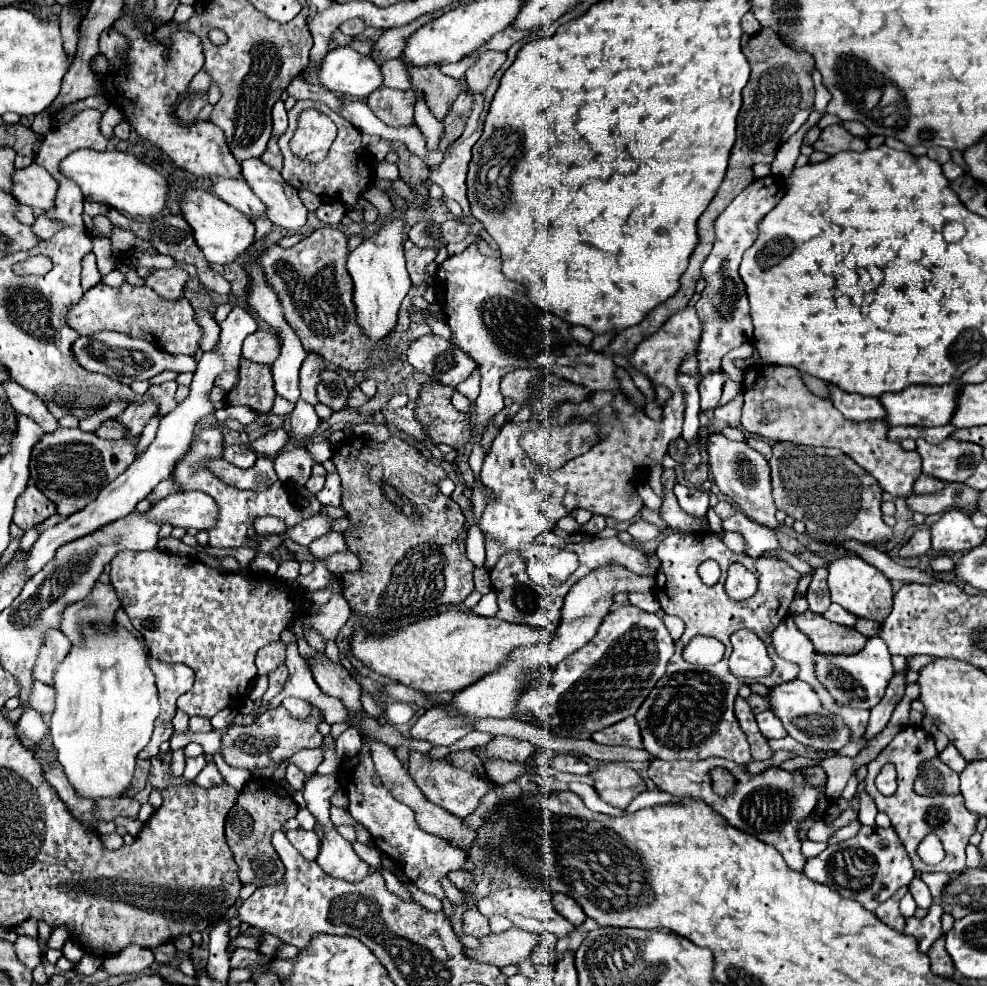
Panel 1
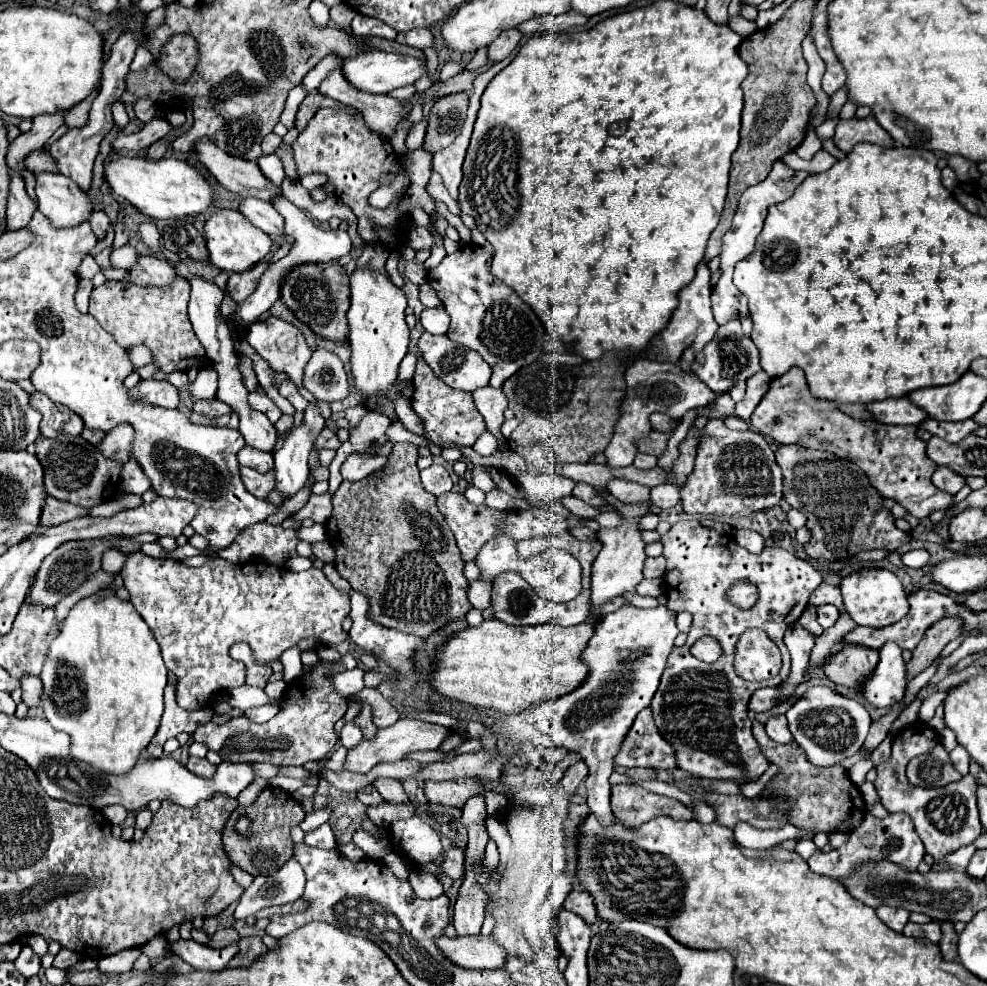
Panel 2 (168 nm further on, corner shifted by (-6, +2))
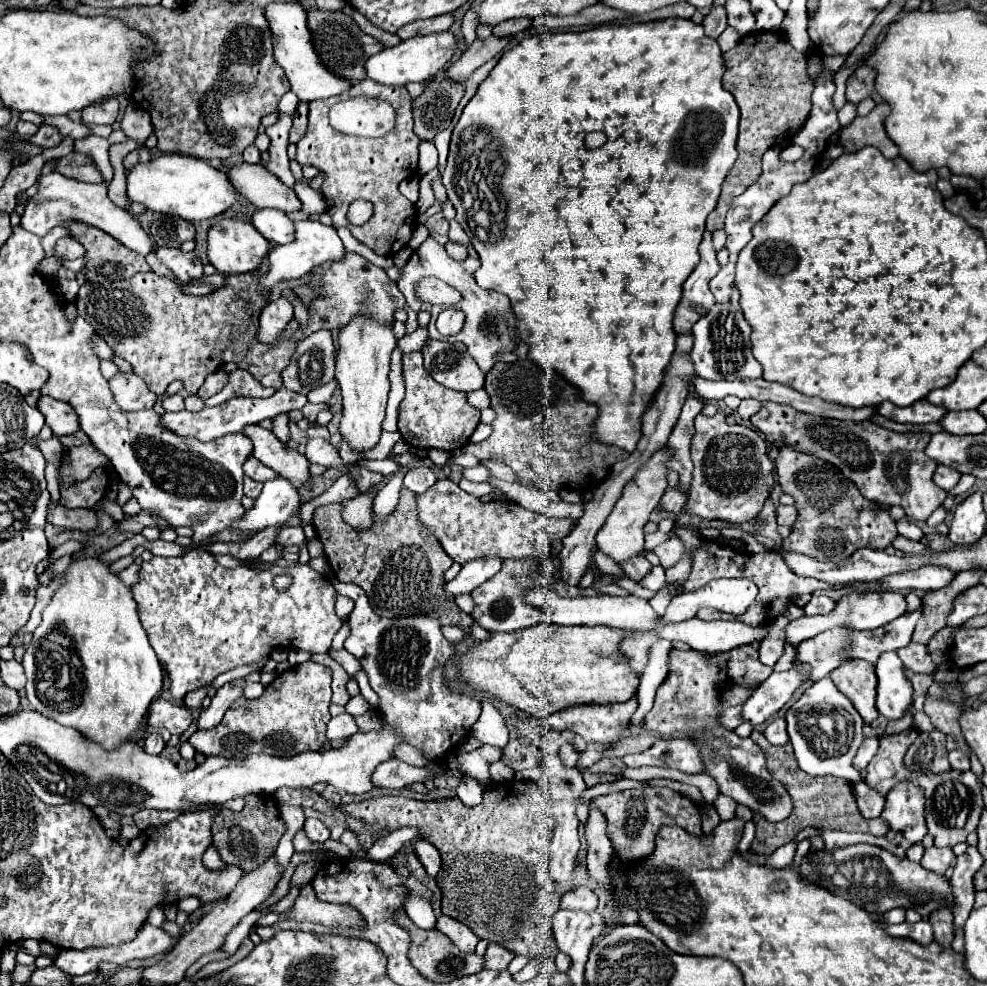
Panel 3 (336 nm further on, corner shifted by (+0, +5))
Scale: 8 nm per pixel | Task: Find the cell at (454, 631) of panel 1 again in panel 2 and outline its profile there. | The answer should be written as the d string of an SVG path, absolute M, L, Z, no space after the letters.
M497 618L483 620L477 628L463 628L451 638L447 638L435 658L435 670L431 674L431 688L441 696L467 702L473 706L487 706L499 712L519 712L529 706L537 706L545 700L555 700L569 690L575 690L587 676L585 664L579 660L581 650L587 646L593 636L593 626L577 624L569 628L561 628L557 624L539 624L539 626L509 626L505 622L497 622Z

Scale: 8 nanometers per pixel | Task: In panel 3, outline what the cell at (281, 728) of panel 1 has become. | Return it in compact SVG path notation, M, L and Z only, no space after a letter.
M313 661L289 667L281 675L273 679L271 685L265 687L265 693L257 699L243 701L235 707L231 707L223 721L207 731L195 731L189 739L189 743L203 755L223 755L227 759L237 757L243 759L253 753L267 753L267 755L279 755L279 757L293 757L303 751L319 751L325 745L325 725L331 719L329 713L331 707L331 671L323 665L317 665Z

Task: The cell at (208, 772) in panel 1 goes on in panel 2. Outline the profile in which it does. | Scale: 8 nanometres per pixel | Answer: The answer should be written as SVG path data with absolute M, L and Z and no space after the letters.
M189 756L187 768L201 778L213 778L213 774L217 770L217 766L213 766L207 758L197 758L197 756Z

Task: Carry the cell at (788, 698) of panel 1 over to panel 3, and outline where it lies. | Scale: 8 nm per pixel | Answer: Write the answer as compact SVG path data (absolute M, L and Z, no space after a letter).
M829 677L815 681L787 711L785 721L797 763L805 773L845 777L851 783L861 781L861 775L857 769L853 769L851 761L863 741L863 719L857 715L853 703L835 687Z

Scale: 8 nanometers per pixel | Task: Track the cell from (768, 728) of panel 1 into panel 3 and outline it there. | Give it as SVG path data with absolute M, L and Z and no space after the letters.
M779 717L775 721L769 723L767 731L765 731L765 737L769 739L769 743L773 745L785 745L789 741L789 735L787 735L787 727L785 727L785 719Z

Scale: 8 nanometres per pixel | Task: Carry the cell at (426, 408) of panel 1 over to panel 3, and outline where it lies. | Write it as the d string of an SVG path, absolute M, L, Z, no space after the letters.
M421 353L403 355L403 379L407 391L399 405L401 439L415 449L441 449L445 453L463 449L479 423L479 411L467 403L467 395L439 385L425 371Z

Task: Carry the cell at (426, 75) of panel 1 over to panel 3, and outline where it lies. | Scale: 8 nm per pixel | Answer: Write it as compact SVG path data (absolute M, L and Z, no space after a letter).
M317 7L309 9L307 11L307 27L311 31L313 47L315 47L315 51L319 51L319 59L323 59L323 65L331 73L335 73L347 81L365 79L367 77L367 73L365 73L367 59L383 49L381 43L377 39L373 39L371 35L363 33L355 25L351 15L345 11L319 11Z

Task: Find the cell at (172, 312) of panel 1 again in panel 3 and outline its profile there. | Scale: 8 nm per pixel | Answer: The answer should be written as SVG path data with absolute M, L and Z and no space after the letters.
M267 267L243 275L225 275L223 287L205 297L185 295L171 279L147 271L123 281L85 283L77 293L75 305L77 313L95 327L95 333L107 341L113 353L125 359L133 373L145 379L157 395L163 395L171 381L181 381L185 391L193 395L205 377L227 361L249 371L261 385L279 389L281 371L297 347L291 335L299 323L293 318L285 329L286 335L273 345L257 341L259 315L269 303L269 291L259 287L263 271Z

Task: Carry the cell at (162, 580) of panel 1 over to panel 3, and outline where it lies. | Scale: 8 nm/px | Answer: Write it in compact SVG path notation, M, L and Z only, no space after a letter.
M199 547L181 557L153 557L151 561L141 563L141 581L131 587L131 591L139 605L139 617L149 643L159 661L165 663L175 699L181 701L189 691L211 685L213 679L225 671L269 659L273 645L275 649L303 649L309 653L327 653L331 649L331 639L343 625L335 613L337 591L331 581L305 563L283 565L283 575L291 575L293 583L287 591L277 591L273 587L275 575L281 575L281 563L275 563L267 571L255 571L247 565L225 569L215 563L211 553Z

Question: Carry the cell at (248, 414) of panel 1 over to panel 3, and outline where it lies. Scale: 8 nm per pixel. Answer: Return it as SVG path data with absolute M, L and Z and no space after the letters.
M235 369L229 373L229 381L227 385L215 395L205 399L205 407L213 407L213 405L221 405L231 397L269 397L271 393L275 393L273 387L263 387L255 377L251 377L247 371Z

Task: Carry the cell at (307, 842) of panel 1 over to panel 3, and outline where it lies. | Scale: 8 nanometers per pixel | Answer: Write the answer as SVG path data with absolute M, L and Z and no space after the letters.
M311 817L311 819L305 821L303 831L307 833L307 837L309 837L311 841L317 841L317 843L323 843L323 841L329 839L329 829L327 829L327 825L325 825L323 821L315 819L315 817Z

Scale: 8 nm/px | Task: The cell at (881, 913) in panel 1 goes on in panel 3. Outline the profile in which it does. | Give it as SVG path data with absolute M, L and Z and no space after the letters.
M891 909L891 911L883 913L881 917L883 917L883 923L879 923L879 925L885 929L893 923L903 923L905 921L905 909Z

